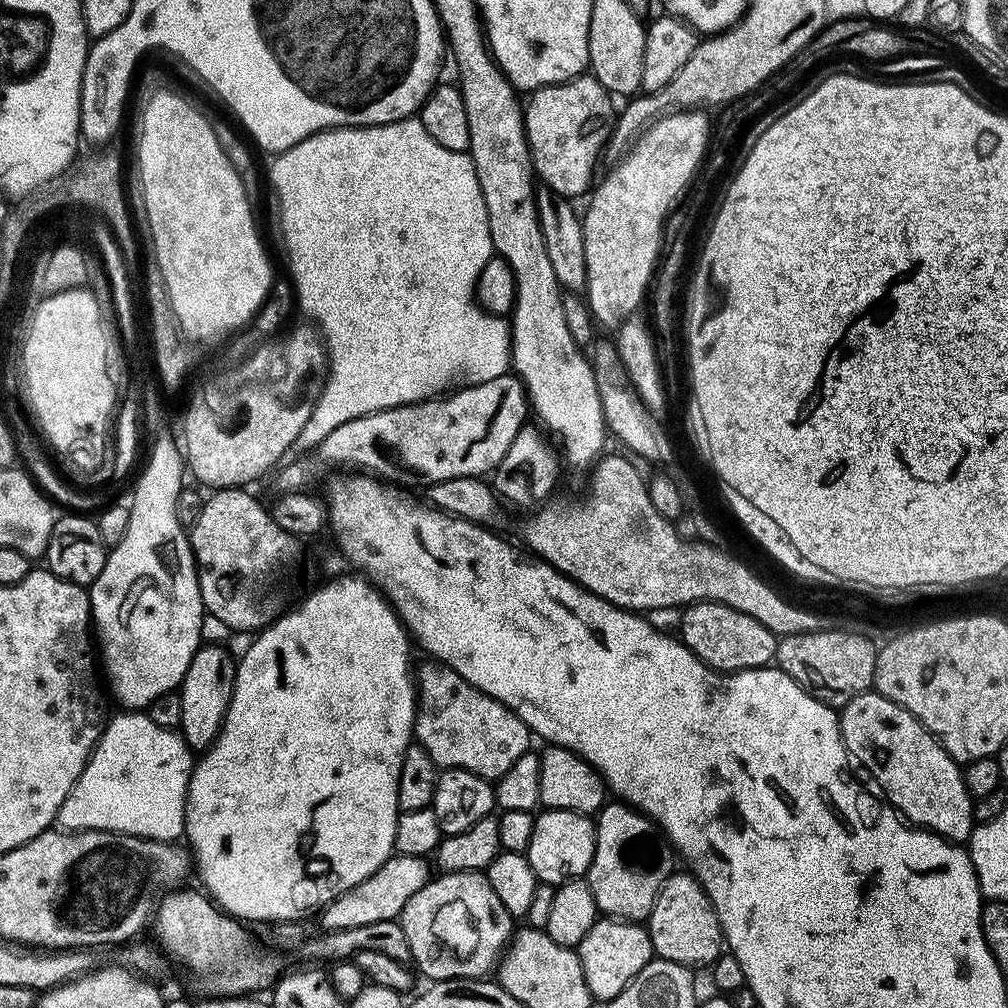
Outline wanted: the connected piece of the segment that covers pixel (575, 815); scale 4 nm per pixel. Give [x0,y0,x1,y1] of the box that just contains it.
[526,811,596,886]

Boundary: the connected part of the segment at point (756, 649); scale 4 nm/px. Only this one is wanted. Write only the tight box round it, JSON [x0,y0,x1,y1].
[679,604,778,672]

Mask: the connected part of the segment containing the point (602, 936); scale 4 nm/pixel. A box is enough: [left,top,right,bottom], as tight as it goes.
[578,919,654,1002]

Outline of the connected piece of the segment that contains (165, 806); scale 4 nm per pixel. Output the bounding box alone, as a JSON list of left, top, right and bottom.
[57,712,196,843]

